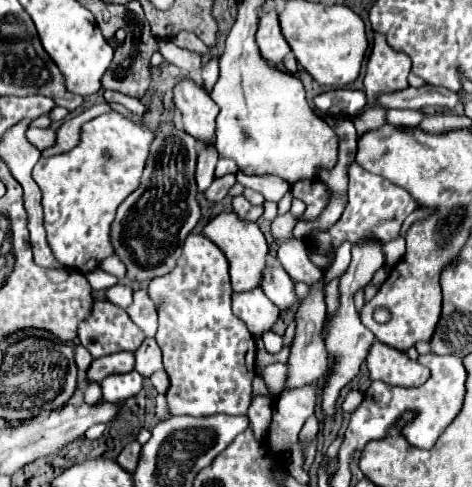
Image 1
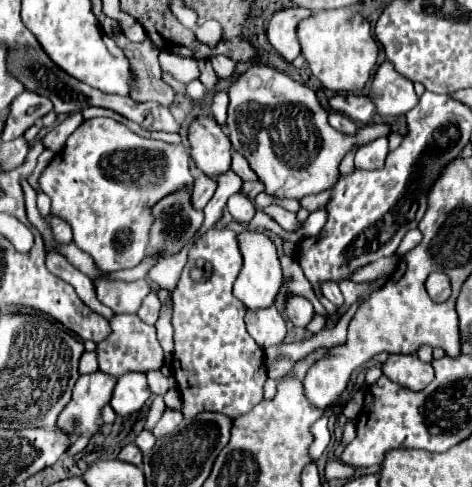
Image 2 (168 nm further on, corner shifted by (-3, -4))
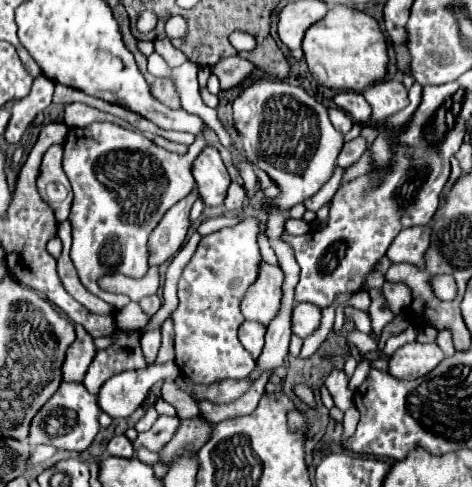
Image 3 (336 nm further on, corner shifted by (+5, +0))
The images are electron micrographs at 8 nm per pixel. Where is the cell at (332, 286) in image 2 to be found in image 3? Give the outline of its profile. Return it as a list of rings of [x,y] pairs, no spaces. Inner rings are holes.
[[[346,308],[346,316],[350,316],[356,324],[356,328],[364,334],[372,334],[372,320],[366,312],[360,312],[360,310],[354,310],[354,308]]]

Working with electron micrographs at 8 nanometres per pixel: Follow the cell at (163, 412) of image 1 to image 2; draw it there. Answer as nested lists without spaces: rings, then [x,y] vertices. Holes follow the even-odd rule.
[[[166,408],[166,410],[164,410],[164,414],[162,414],[162,418],[158,420],[158,424],[154,426],[152,434],[154,434],[156,438],[160,438],[160,436],[164,436],[164,434],[172,432],[180,422],[182,422],[182,414],[180,414],[180,410]]]

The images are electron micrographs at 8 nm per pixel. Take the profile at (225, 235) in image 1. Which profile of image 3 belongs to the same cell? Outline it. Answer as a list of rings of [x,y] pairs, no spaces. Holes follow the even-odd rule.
[[[262,262],[256,282],[248,288],[248,292],[242,300],[244,318],[268,326],[268,322],[280,310],[280,298],[282,298],[280,286],[282,286],[282,282],[284,282],[282,270],[278,266],[270,266],[270,264]]]

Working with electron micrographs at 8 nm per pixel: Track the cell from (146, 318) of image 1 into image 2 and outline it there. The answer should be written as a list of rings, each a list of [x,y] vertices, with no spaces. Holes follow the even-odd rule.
[[[150,292],[150,294],[144,298],[144,302],[142,302],[142,306],[140,306],[140,310],[138,310],[136,314],[138,314],[138,318],[140,318],[142,322],[154,324],[154,322],[158,320],[158,312],[160,312],[158,296],[156,296],[156,292]]]

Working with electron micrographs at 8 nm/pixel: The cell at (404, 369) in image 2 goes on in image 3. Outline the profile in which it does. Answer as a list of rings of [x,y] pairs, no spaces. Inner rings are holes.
[[[412,342],[390,356],[390,374],[400,380],[414,380],[432,372],[444,360],[436,344]]]

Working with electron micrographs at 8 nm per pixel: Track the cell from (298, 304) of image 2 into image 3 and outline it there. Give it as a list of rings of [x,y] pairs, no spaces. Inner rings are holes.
[[[296,304],[294,312],[292,312],[292,334],[300,336],[304,340],[306,336],[310,336],[312,332],[318,330],[320,320],[322,320],[322,314],[316,306]]]

